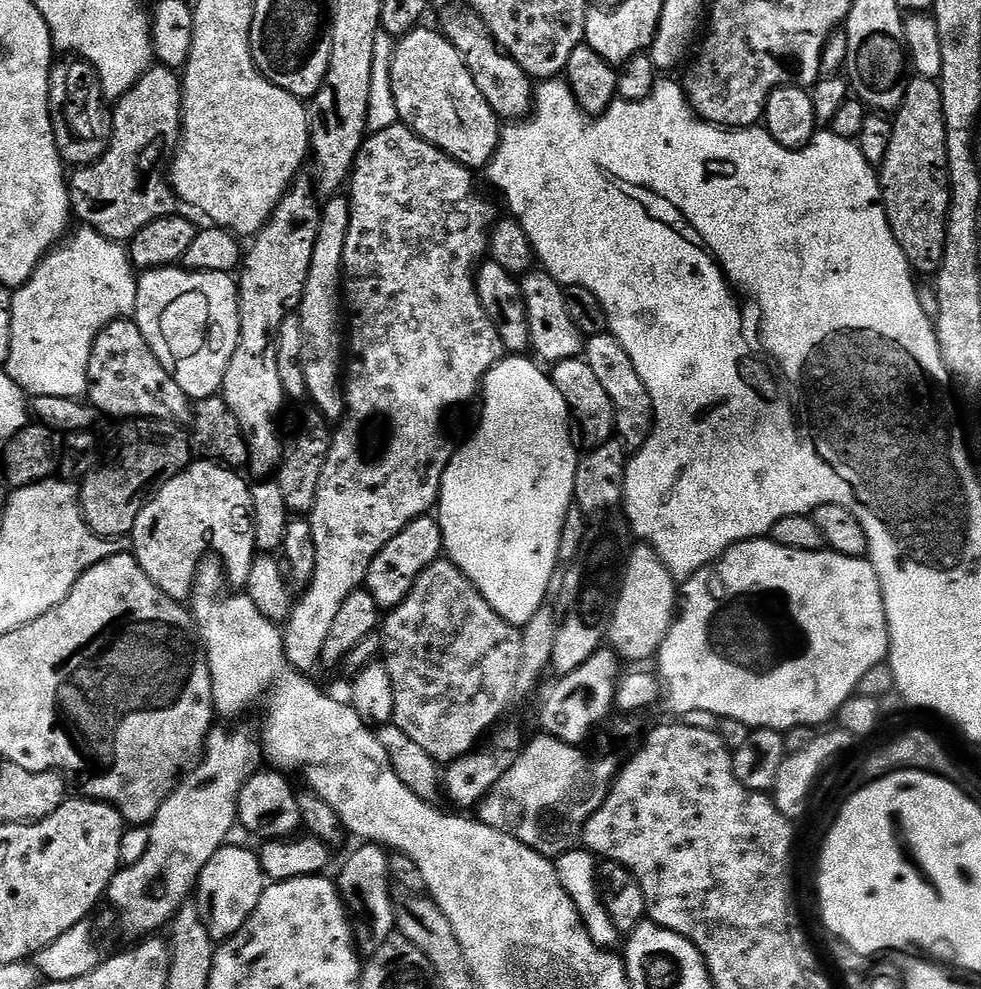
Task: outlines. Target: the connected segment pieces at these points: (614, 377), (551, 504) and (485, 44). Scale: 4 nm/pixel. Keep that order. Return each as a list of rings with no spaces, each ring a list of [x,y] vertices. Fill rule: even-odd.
[[[607,331],[587,337],[583,355],[594,370],[594,374],[598,374],[598,382],[602,382],[606,394],[610,394],[610,402],[616,411],[616,432],[619,439],[629,449],[639,450],[652,432],[654,413],[648,388],[638,374],[630,354],[626,354],[620,339]]]
[[[508,354],[503,360],[497,360],[496,365],[484,376],[482,385],[482,400],[484,396],[484,413],[480,416],[480,425],[476,433],[465,442],[464,445],[455,449],[454,455],[448,461],[448,469],[444,472],[440,498],[438,501],[438,519],[440,529],[444,535],[444,552],[449,559],[457,565],[474,582],[478,591],[490,602],[490,606],[502,618],[506,618],[511,624],[523,626],[538,614],[538,610],[545,607],[548,596],[548,587],[552,584],[552,575],[556,572],[556,566],[561,563],[559,546],[563,534],[563,524],[567,520],[568,512],[574,507],[576,470],[581,461],[581,453],[576,453],[576,444],[572,441],[574,436],[574,417],[568,410],[566,398],[554,386],[551,375],[535,359],[527,360],[524,354]]]
[[[461,6],[446,10],[442,14],[441,29],[448,40],[455,46],[467,62],[474,82],[478,90],[482,91],[483,97],[490,103],[491,108],[502,120],[525,117],[534,103],[533,79],[522,70],[515,59],[508,55],[488,28],[483,18],[472,9]]]

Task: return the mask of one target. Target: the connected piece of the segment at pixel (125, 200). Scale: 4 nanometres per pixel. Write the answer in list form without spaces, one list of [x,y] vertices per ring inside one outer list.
[[[153,66],[138,78],[138,82],[125,96],[115,101],[112,113],[112,141],[100,160],[75,169],[70,176],[72,211],[82,216],[87,225],[97,228],[103,236],[121,242],[131,241],[138,230],[163,216],[177,211],[178,197],[170,179],[170,165],[176,154],[184,122],[184,85],[175,68]]]

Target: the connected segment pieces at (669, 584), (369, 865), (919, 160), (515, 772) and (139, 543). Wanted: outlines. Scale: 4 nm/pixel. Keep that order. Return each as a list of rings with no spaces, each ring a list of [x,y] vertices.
[[[633,547],[628,554],[628,565],[622,573],[620,596],[616,600],[616,609],[608,627],[608,640],[614,645],[615,651],[625,661],[648,660],[651,656],[653,659],[672,628],[677,611],[678,581],[672,577],[672,571],[664,565],[655,548]]]
[[[364,842],[359,846],[361,848],[356,848],[349,854],[344,869],[338,875],[338,887],[341,897],[348,902],[356,900],[356,908],[361,912],[360,928],[358,924],[359,943],[364,943],[368,950],[375,950],[385,944],[398,928],[398,904],[392,901],[392,857],[383,844]]]
[[[913,75],[908,81],[908,89],[904,95],[904,100],[899,108],[895,109],[894,119],[892,120],[892,137],[890,146],[886,150],[886,158],[883,164],[879,165],[878,175],[880,177],[880,187],[884,189],[884,208],[888,211],[888,221],[892,231],[896,233],[896,241],[902,246],[902,250],[908,255],[908,263],[913,269],[931,273],[939,269],[944,261],[944,251],[946,250],[946,226],[948,225],[948,211],[950,210],[950,186],[948,185],[948,131],[944,121],[944,111],[942,110],[942,90],[939,83],[931,76]]]
[[[539,735],[525,743],[514,766],[506,770],[492,793],[479,804],[478,818],[491,828],[511,833],[546,857],[559,858],[574,848],[585,822],[606,802],[618,760],[616,764],[612,756],[587,756],[583,747]]]
[[[197,459],[179,472],[170,482],[157,490],[156,495],[145,504],[138,514],[138,522],[132,527],[130,540],[136,543],[134,555],[148,577],[164,591],[181,602],[187,601],[196,582],[196,566],[209,555],[208,548],[224,555],[227,583],[247,585],[252,561],[257,555],[256,524],[252,521],[252,488],[236,472],[231,472],[223,463],[211,464],[208,460]]]

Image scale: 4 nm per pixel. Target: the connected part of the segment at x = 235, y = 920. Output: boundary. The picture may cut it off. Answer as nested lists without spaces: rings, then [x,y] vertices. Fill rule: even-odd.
[[[233,842],[224,844],[206,862],[198,881],[198,903],[208,921],[213,941],[223,942],[233,936],[254,914],[266,887],[266,877],[260,857],[248,848],[239,848]]]

